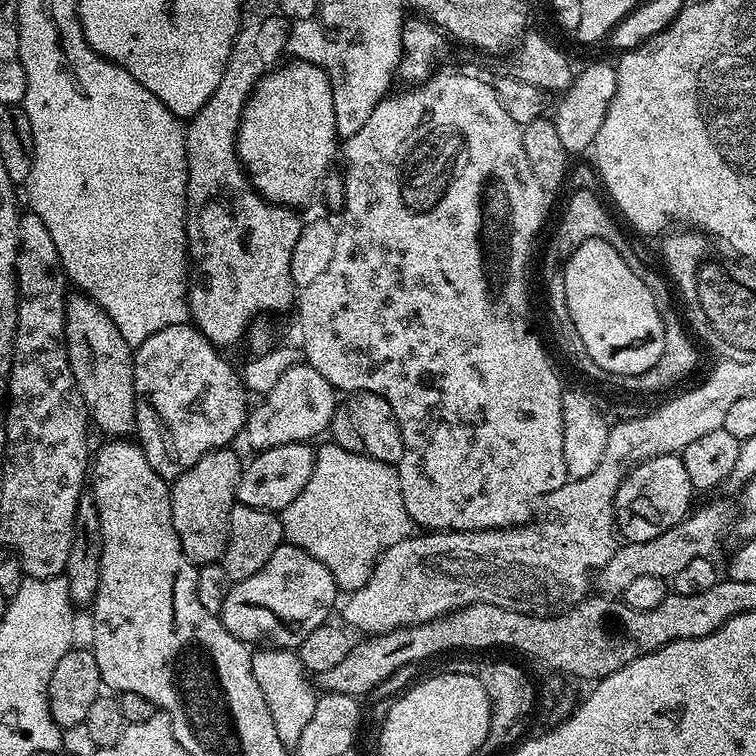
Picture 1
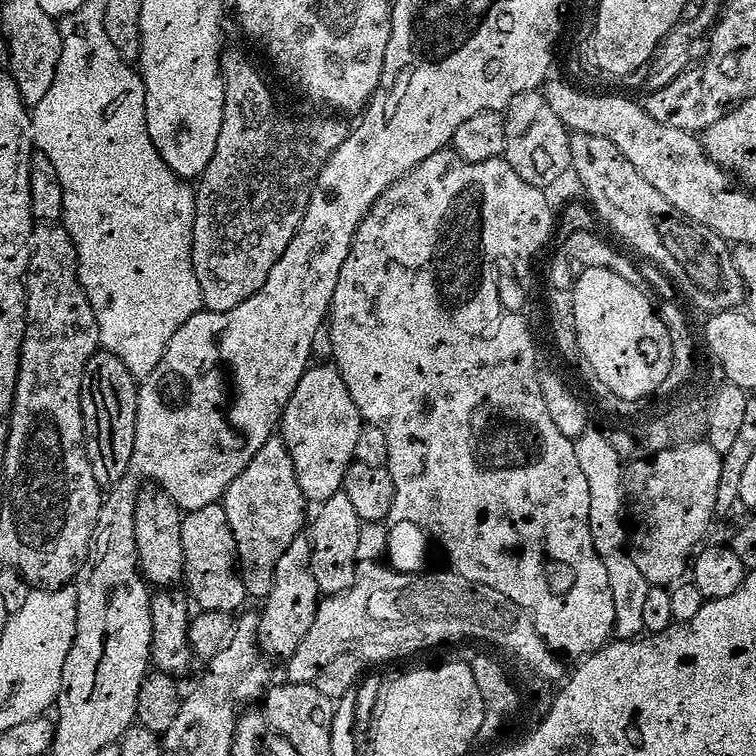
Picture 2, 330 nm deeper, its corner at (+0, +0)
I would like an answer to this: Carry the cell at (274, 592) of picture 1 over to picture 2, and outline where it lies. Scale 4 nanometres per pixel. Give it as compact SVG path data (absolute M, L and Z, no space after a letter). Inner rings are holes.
M341 490L330 494L316 512L316 517L311 517L310 527L306 535L310 546L310 566L314 574L314 582L318 582L318 590L324 596L333 596L344 592L354 582L358 554L358 534L362 521L358 514L354 514L354 505L350 498ZM312 524L312 529L311 528Z

